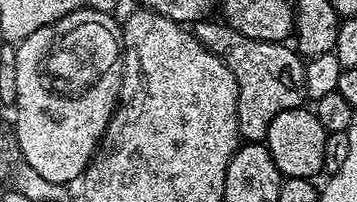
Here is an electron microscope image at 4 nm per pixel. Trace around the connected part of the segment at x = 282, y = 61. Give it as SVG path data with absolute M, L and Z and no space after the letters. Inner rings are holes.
M211 19L196 21L194 34L206 50L210 50L234 74L238 82L238 130L248 142L267 141L270 122L282 114L282 110L301 107L305 103L304 66L295 47L281 42L262 42L238 34L230 25L223 22L211 24Z

